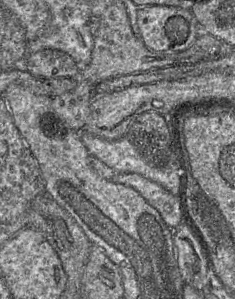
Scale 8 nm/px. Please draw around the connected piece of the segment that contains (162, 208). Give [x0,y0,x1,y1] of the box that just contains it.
[111,173,185,229]

